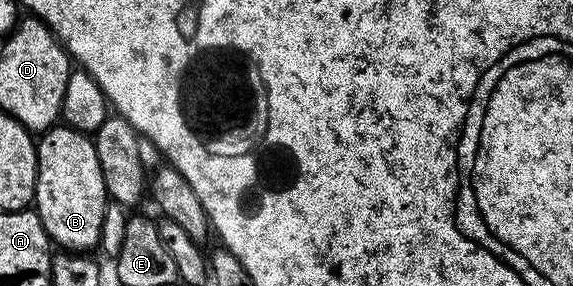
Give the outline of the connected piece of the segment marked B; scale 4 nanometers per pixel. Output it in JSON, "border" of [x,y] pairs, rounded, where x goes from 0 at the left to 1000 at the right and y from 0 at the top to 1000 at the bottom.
{"border":[[[94,437],[77,462],[63,490],[65,503],[65,643],[61,647],[61,675],[58,678],[58,710],[61,713],[61,734],[68,773],[75,787],[75,801],[86,818],[87,839],[94,853],[99,850],[101,867],[112,871],[120,885],[155,885],[161,864],[168,867],[176,843],[176,818],[180,815],[180,759],[183,755],[183,731],[192,706],[190,678],[183,668],[183,636],[180,633],[180,591],[173,591],[173,549],[166,535],[166,507],[162,486],[157,483],[150,462],[134,458],[131,448],[119,437]]]}

